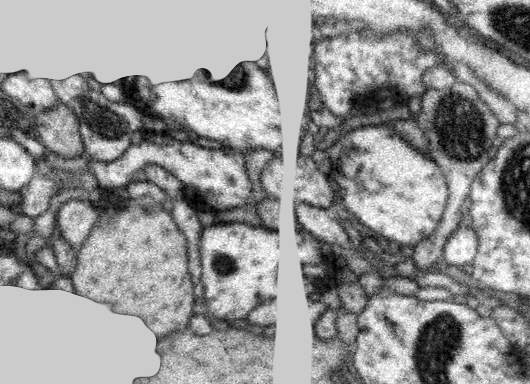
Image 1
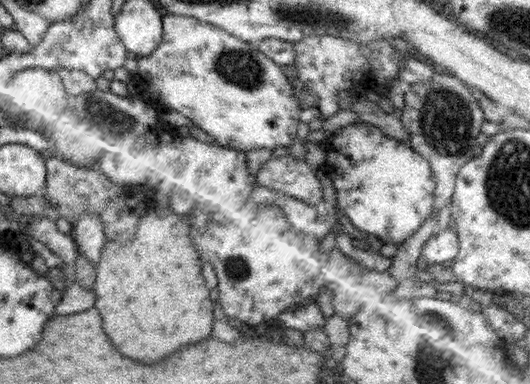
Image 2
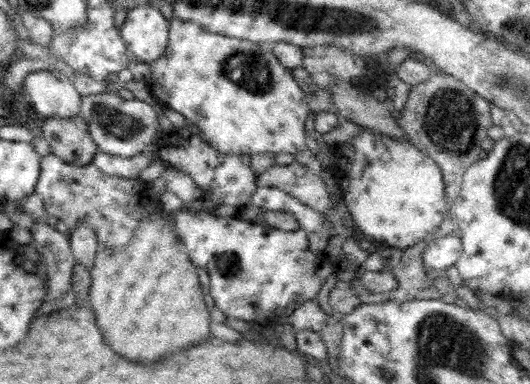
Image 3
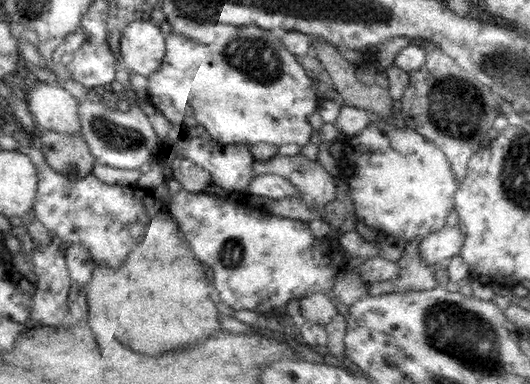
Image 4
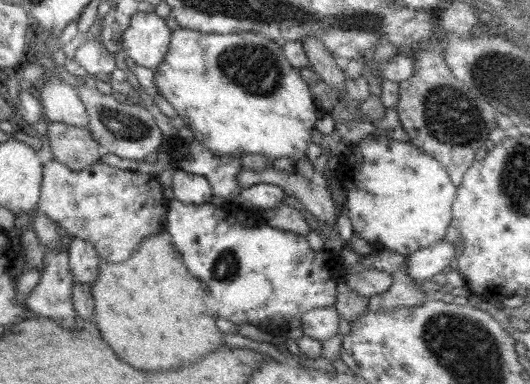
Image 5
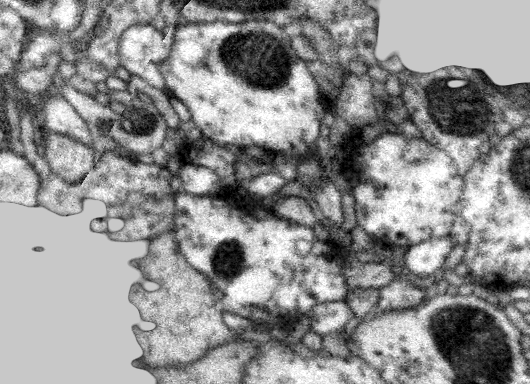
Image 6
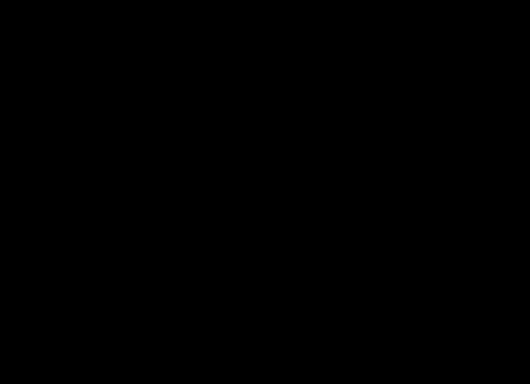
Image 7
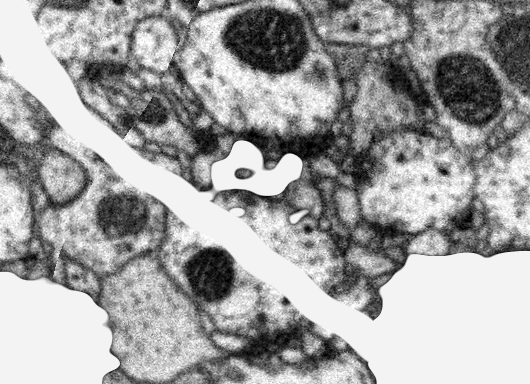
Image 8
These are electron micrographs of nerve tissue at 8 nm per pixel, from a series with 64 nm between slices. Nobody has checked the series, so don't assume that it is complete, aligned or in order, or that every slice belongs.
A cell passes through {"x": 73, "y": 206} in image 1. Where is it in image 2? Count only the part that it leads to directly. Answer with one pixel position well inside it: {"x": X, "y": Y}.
{"x": 90, "y": 239}

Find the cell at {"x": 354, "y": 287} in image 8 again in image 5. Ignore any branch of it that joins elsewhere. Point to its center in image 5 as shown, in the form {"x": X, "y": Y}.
{"x": 319, "y": 324}

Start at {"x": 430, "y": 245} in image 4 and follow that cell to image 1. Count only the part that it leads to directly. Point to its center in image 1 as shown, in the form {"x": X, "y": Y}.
{"x": 460, "y": 250}

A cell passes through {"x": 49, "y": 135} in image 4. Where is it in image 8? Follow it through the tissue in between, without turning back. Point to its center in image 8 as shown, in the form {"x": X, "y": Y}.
{"x": 63, "y": 180}

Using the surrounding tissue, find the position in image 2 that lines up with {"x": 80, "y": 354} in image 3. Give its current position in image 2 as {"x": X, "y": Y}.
{"x": 86, "y": 357}

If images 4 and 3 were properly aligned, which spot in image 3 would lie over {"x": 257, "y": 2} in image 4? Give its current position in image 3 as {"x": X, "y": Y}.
{"x": 253, "y": 13}

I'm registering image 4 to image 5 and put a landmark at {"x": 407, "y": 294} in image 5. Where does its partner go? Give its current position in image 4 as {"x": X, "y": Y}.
{"x": 411, "y": 283}

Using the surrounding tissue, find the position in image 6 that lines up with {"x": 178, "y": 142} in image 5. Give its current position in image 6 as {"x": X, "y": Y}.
{"x": 183, "y": 134}

